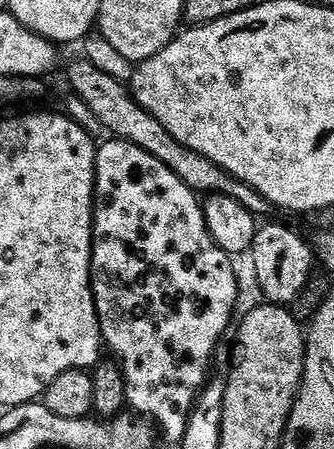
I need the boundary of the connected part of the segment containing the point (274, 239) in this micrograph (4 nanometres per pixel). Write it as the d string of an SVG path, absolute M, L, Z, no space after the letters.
M283 223L260 226L249 252L249 259L255 262L255 279L263 290L262 297L268 304L291 305L302 293L317 268L317 251L307 244L307 239L299 231L286 227Z

